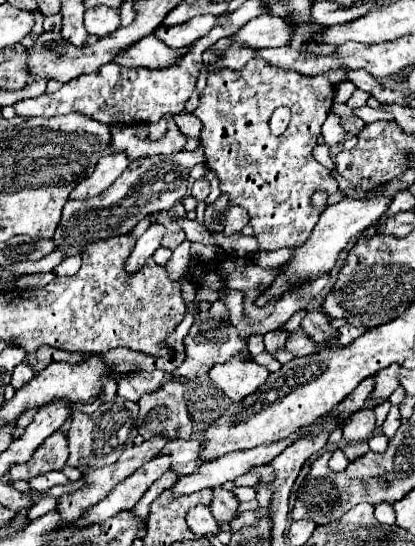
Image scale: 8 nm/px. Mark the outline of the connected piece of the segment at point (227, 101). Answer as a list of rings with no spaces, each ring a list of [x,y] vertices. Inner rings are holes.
[[[253,58],[241,70],[221,70],[211,72],[207,78],[207,88],[199,98],[199,106],[193,114],[201,120],[201,146],[205,150],[205,164],[215,172],[221,194],[229,196],[231,206],[241,206],[251,214],[251,226],[255,228],[255,238],[259,242],[259,250],[279,250],[301,246],[305,238],[309,238],[313,226],[319,220],[319,210],[313,208],[311,196],[317,190],[325,190],[327,194],[337,192],[337,180],[329,174],[329,170],[313,158],[313,148],[317,146],[317,138],[321,136],[321,126],[331,110],[331,102],[335,96],[335,84],[329,82],[327,76],[321,78],[305,78],[293,70],[269,66],[263,58]],[[289,106],[293,112],[291,124],[287,132],[281,136],[269,134],[269,118],[275,108]]]

